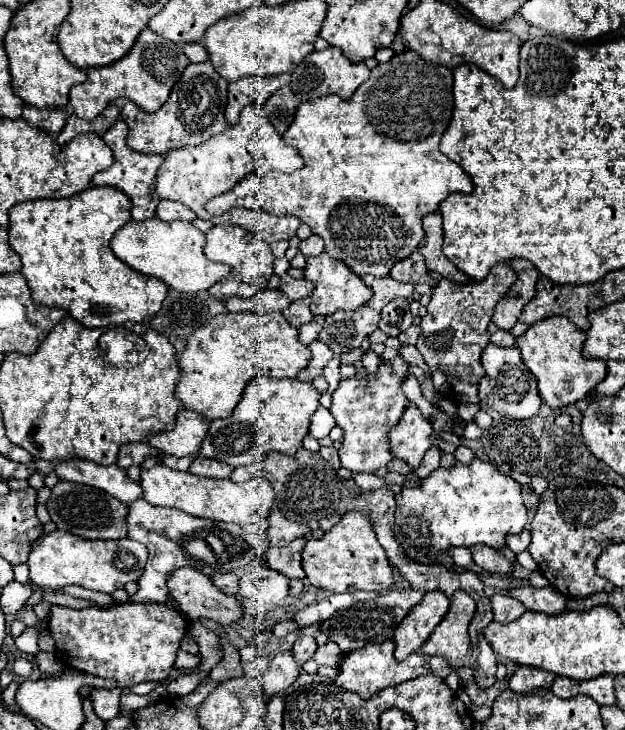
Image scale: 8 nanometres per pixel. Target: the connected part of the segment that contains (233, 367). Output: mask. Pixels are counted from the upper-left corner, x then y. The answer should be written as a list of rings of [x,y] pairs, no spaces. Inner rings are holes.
[[[226,312],[188,336],[186,350],[178,360],[184,374],[180,386],[176,384],[176,396],[184,408],[208,420],[228,418],[242,400],[244,386],[252,376],[296,378],[308,360],[310,350],[298,340],[298,330],[290,326],[280,312]]]

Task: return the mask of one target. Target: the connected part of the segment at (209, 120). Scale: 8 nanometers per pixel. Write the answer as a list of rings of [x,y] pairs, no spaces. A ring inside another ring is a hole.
[[[210,62],[188,64],[180,80],[172,88],[168,102],[160,110],[146,112],[146,110],[140,110],[132,100],[124,102],[120,114],[122,114],[122,120],[128,124],[128,140],[126,140],[128,146],[144,154],[150,154],[150,152],[164,154],[172,148],[196,146],[206,142],[208,138],[228,128],[228,122],[224,118],[226,92],[228,92],[228,82],[220,78],[220,74],[214,70]]]

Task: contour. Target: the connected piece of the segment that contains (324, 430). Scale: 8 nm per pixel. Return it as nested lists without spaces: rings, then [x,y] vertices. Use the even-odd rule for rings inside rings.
[[[320,406],[320,408],[314,412],[314,416],[310,418],[310,436],[316,438],[316,440],[320,440],[320,438],[328,436],[332,428],[334,428],[334,418],[332,418],[332,414],[330,414],[326,408]]]

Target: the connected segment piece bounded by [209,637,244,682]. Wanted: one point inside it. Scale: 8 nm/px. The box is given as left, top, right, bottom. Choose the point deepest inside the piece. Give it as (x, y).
(230, 666)

